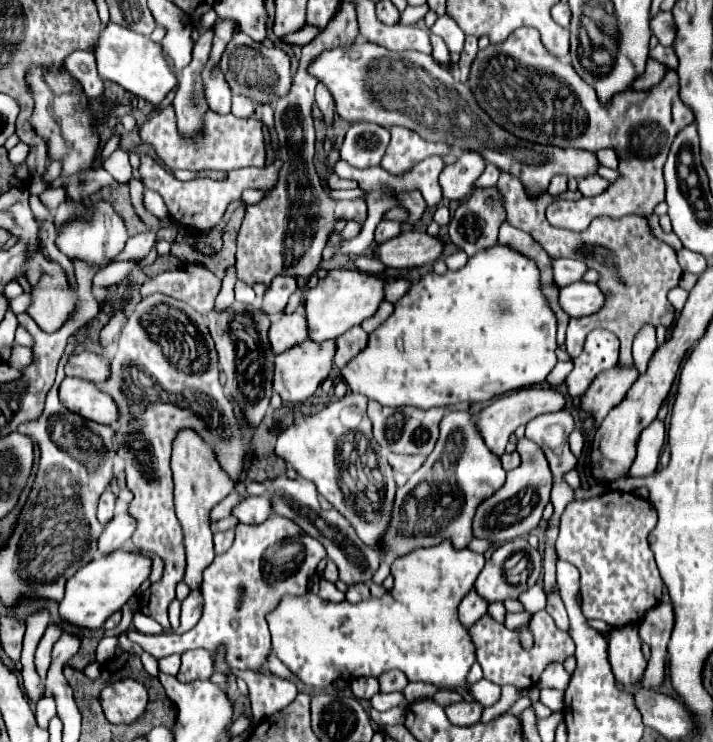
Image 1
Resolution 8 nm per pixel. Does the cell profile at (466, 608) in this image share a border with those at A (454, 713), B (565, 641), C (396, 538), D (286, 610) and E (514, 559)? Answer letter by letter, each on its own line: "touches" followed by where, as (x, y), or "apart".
A: apart
B: touches (477, 620)
C: apart
D: touches (458, 610)
E: touches (480, 596)

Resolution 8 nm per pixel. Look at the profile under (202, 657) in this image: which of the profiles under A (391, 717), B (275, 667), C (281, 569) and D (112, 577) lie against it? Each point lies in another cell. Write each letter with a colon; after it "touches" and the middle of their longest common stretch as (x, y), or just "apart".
A: apart
B: apart
C: touches (198, 649)
D: apart

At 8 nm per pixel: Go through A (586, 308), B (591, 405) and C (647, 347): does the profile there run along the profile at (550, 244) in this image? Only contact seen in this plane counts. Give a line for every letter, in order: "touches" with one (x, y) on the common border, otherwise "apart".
A: touches (600, 308)
B: touches (626, 364)
C: touches (635, 335)

